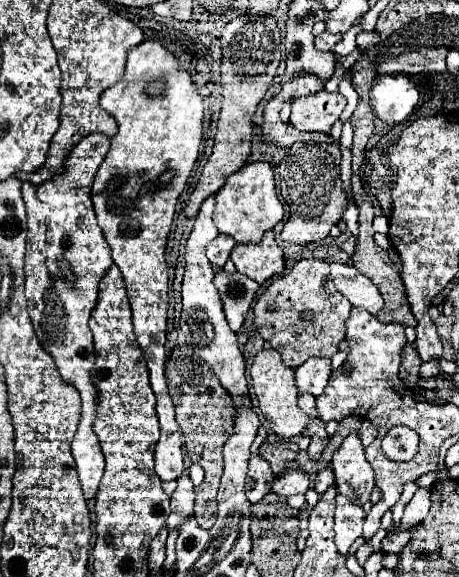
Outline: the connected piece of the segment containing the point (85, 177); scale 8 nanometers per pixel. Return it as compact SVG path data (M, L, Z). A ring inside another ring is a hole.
M101 132L85 136L69 154L63 174L53 176L41 186L23 182L23 200L27 206L27 254L25 254L25 294L27 310L35 328L39 342L45 352L53 358L65 384L71 384L81 394L81 420L77 434L71 442L73 458L77 464L79 480L85 498L95 498L105 460L99 446L99 438L93 432L93 422L97 418L99 392L91 382L91 366L95 364L93 334L89 328L91 312L97 306L99 282L113 266L109 244L97 226L91 186L95 174L109 152L109 138Z

